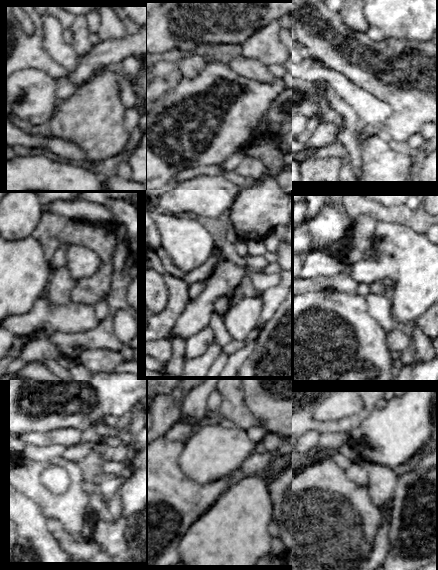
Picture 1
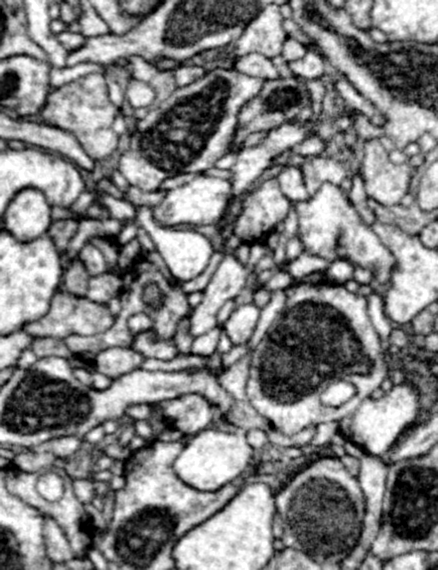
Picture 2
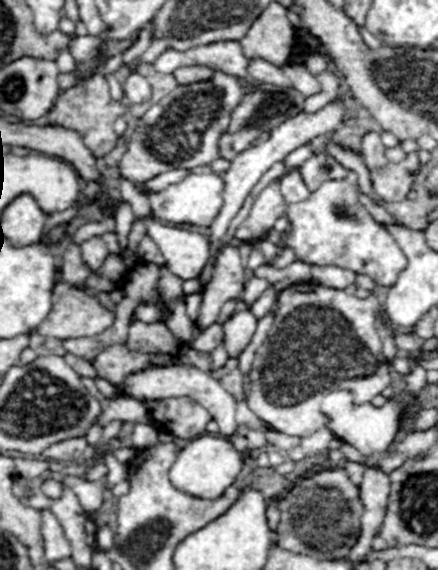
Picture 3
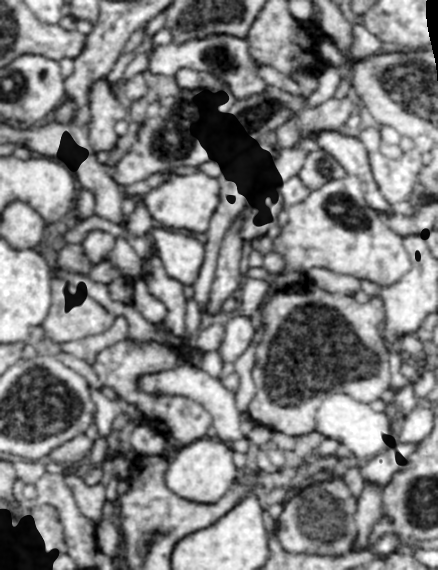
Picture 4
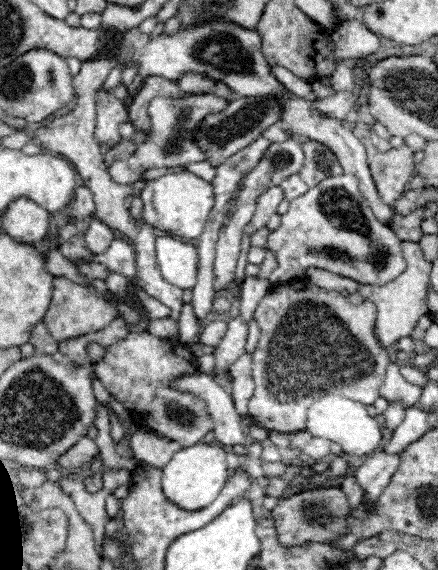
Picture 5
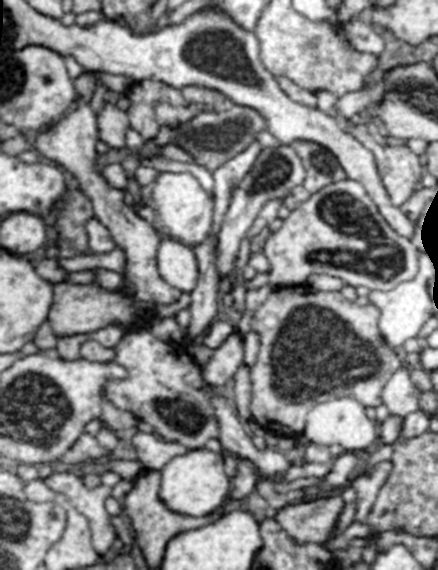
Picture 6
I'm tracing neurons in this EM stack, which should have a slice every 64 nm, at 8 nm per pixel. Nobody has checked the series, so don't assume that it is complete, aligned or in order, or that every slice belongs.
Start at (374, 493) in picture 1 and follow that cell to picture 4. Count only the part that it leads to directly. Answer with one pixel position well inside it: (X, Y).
(370, 503)

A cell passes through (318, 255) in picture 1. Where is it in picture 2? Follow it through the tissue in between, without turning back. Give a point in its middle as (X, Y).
(305, 264)

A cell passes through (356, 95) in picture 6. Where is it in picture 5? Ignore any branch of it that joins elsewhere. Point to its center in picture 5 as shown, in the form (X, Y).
(337, 107)

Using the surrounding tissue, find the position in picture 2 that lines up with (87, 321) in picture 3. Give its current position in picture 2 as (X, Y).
(89, 322)

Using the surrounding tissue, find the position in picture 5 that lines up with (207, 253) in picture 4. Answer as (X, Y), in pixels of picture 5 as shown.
(205, 252)

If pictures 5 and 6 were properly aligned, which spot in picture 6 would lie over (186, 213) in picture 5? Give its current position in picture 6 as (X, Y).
(190, 212)

